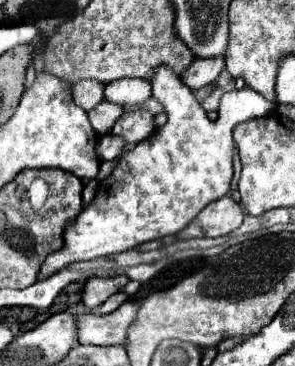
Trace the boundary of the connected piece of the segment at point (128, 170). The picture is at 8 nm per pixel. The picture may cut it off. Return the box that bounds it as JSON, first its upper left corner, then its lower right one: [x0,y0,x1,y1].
[39,66,275,278]

